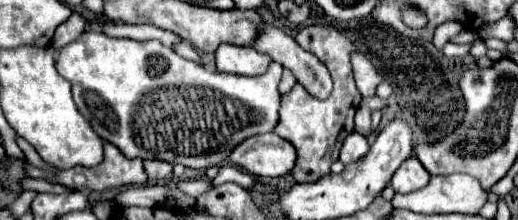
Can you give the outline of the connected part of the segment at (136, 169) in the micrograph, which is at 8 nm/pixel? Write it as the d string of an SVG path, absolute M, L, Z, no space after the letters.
M109 142L105 144L105 160L95 166L95 168L71 168L71 170L63 170L63 172L46 172L35 166L31 166L31 162L27 164L27 176L33 179L45 179L53 184L61 184L73 190L89 190L89 192L103 192L109 188L117 188L117 186L133 186L133 184L147 184L147 172L143 168L143 162L139 158L129 160L121 154L119 148L111 146Z

